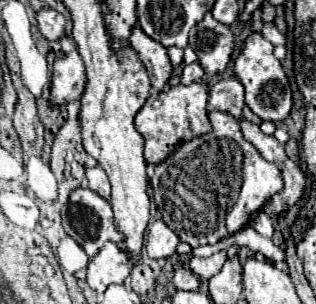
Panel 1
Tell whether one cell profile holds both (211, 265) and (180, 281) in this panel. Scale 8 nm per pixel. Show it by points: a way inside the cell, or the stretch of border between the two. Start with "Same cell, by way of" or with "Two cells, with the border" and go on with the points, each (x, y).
Two cells, with the border (186, 264), (191, 268), (191, 271), (193, 271), (193, 273), (197, 275), (197, 277), (200, 279), (200, 282), (204, 284)

